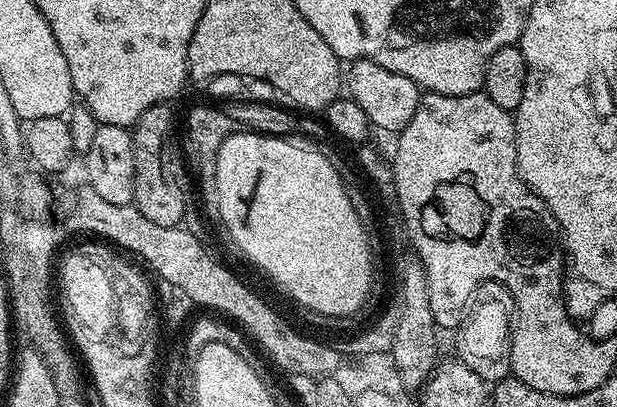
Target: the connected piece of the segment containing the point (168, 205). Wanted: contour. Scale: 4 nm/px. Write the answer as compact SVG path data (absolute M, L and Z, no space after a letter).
M168 104L151 106L149 110L142 112L135 126L131 127L134 140L134 205L147 220L154 220L154 224L163 226L180 226L186 218L182 208L178 206L178 160L176 160L175 145L178 126L175 116L172 115L172 108Z

